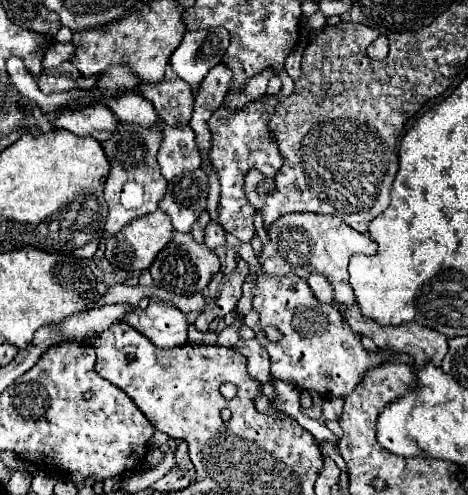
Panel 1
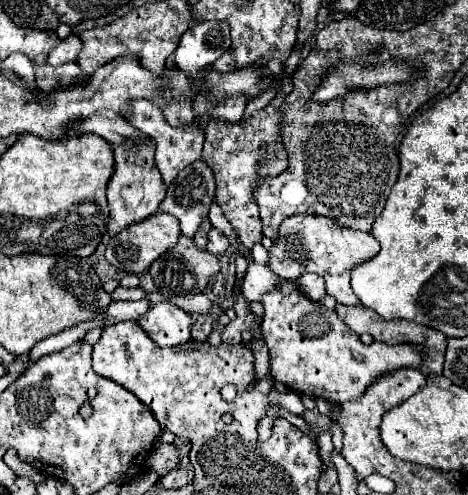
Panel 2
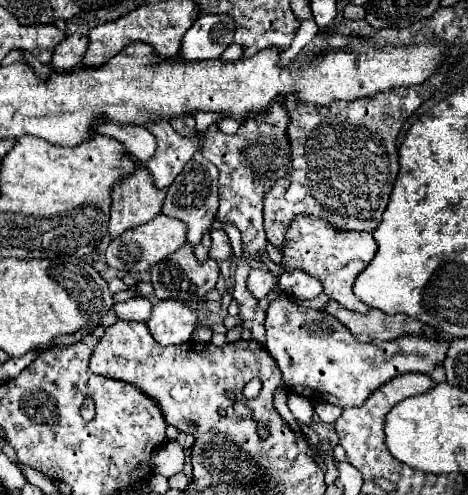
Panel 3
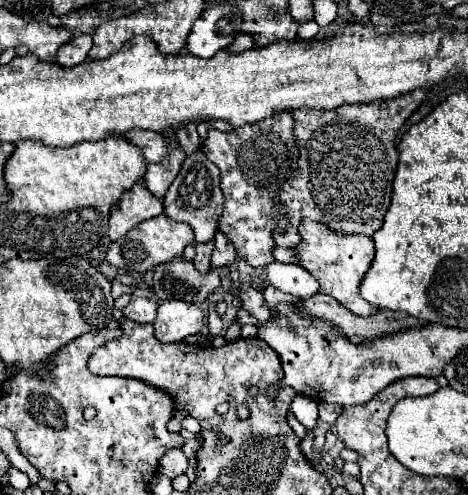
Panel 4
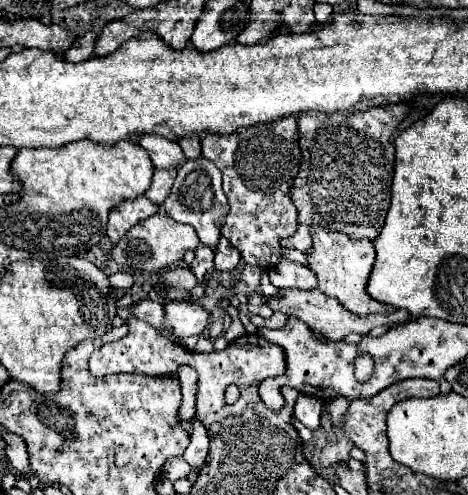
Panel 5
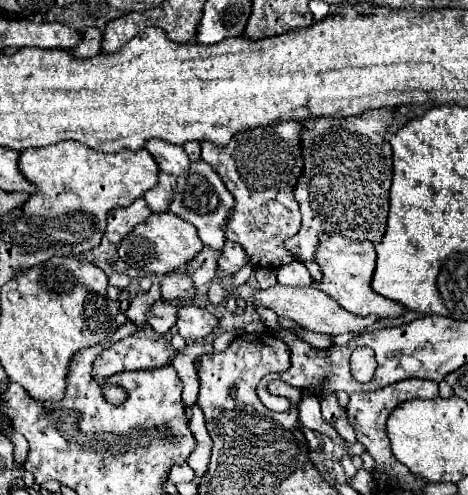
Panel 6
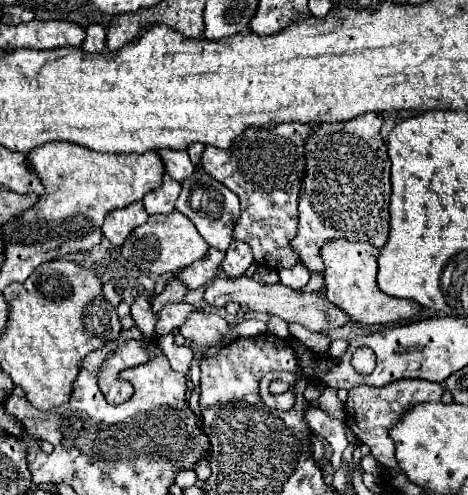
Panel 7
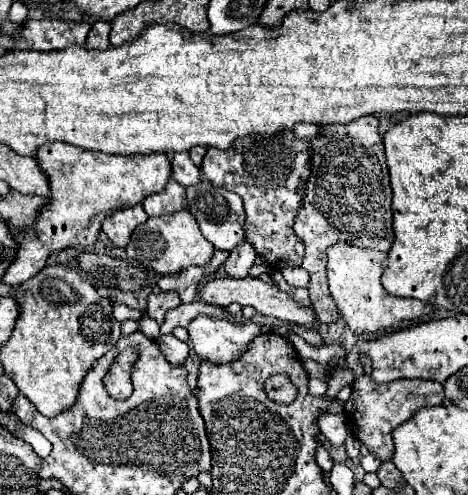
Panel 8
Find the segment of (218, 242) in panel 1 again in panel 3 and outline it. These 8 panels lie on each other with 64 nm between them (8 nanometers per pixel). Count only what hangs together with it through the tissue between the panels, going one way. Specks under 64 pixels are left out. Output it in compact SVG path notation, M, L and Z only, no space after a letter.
M216 228L212 230L212 248L210 248L210 258L222 262L222 260L228 260L232 258L232 244L226 236L226 232L222 228Z

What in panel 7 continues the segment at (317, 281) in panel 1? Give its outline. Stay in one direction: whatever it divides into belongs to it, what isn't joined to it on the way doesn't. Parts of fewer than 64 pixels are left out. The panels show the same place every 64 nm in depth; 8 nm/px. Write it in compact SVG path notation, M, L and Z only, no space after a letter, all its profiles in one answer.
M296 264L294 268L284 268L284 270L278 272L278 276L280 276L280 282L284 286L290 286L294 290L304 288L308 284L308 278L310 278L308 270L302 264Z

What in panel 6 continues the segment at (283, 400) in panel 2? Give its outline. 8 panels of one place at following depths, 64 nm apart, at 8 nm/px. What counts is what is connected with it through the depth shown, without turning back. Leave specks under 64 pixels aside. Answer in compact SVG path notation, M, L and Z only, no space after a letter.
M304 396L302 398L302 402L300 402L300 422L302 422L302 426L306 426L306 428L310 428L314 432L320 432L322 436L328 436L338 446L344 444L344 438L338 434L338 430L334 428L334 424L326 422L322 418L320 402L318 402L316 396Z

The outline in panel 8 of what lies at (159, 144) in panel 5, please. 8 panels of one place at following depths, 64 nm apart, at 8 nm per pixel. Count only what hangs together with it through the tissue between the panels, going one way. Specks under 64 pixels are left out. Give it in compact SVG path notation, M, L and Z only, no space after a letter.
M180 152L176 156L172 156L172 178L182 184L184 188L194 186L202 180L200 168L190 160L188 152Z

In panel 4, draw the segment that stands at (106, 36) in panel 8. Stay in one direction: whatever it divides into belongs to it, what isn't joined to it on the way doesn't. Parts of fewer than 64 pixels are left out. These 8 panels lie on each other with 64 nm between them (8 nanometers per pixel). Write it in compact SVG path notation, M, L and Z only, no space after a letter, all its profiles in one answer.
M82 34L82 36L74 36L68 44L64 44L64 48L60 48L60 52L56 54L56 62L60 66L76 66L88 60L88 52L92 48L92 36L90 34Z

